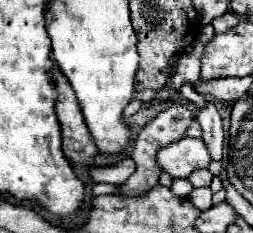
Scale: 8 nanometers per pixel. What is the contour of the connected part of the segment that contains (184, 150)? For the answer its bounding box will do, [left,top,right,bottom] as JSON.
[160,137,210,177]

